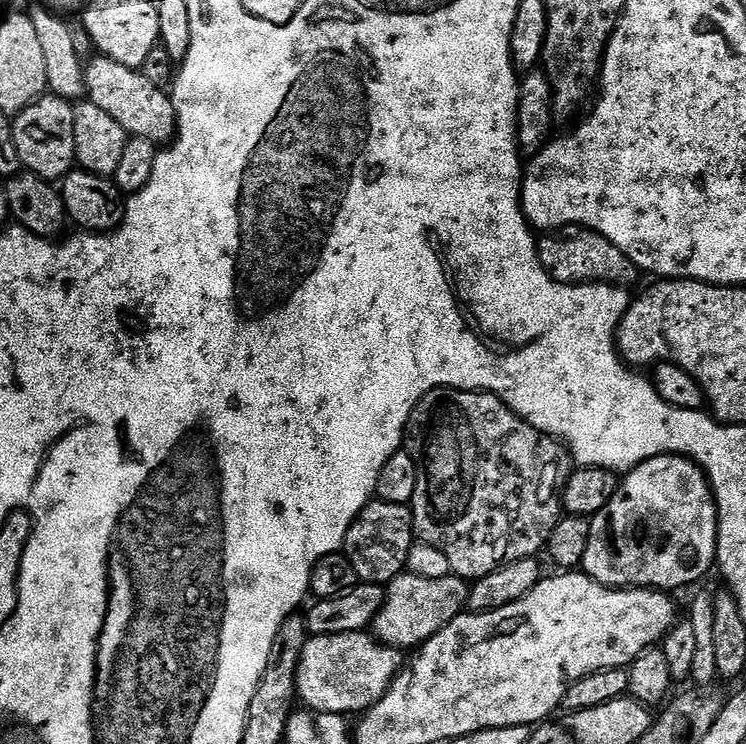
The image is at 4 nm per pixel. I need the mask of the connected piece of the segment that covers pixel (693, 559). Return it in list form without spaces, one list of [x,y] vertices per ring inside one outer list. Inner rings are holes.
[[[655,456],[627,473],[614,498],[591,517],[590,542],[586,542],[582,571],[609,588],[684,588],[702,579],[711,568],[713,571],[719,525],[716,497],[699,464],[686,456]]]

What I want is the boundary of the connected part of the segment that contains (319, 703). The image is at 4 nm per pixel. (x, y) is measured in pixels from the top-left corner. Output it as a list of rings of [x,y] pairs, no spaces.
[[[371,631],[343,632],[342,634],[326,634],[325,636],[309,635],[306,646],[302,650],[300,665],[296,671],[296,690],[299,699],[304,699],[303,707],[313,713],[328,716],[347,717],[348,712],[363,714],[376,705],[388,693],[400,669],[405,667],[401,649],[392,648],[376,639]]]

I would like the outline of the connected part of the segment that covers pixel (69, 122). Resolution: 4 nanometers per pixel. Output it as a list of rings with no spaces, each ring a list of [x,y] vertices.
[[[45,94],[11,121],[13,145],[16,147],[17,156],[21,165],[31,175],[41,176],[49,182],[60,182],[77,167],[74,146],[75,113],[73,101]]]

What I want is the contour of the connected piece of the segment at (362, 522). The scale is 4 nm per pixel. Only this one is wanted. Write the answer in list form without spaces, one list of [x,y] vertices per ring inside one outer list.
[[[376,498],[354,518],[344,539],[342,552],[347,556],[350,566],[354,566],[357,581],[387,586],[407,569],[413,543],[411,507]]]

